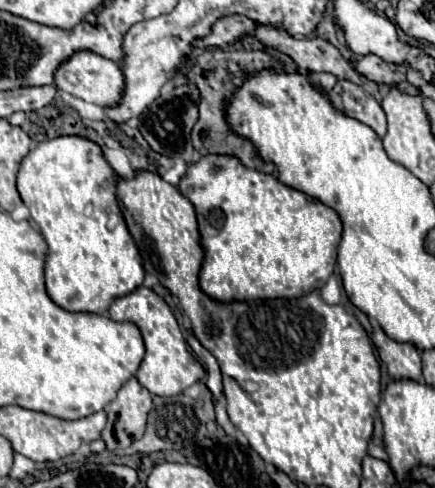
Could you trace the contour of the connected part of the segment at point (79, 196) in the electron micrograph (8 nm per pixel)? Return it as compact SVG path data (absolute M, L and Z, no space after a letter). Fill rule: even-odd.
M83 136L43 140L21 162L17 190L49 246L45 259L47 292L55 304L69 312L105 312L115 298L129 294L143 284L141 256L117 204L117 182L119 174L107 164L99 144Z

